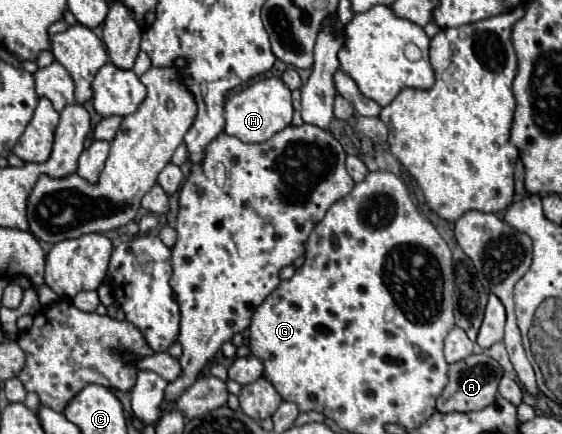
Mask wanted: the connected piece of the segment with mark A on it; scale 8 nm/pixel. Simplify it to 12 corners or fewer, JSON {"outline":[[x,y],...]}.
{"outline":[[487,355],[449,365],[437,411],[469,413],[497,397],[503,369]]}

